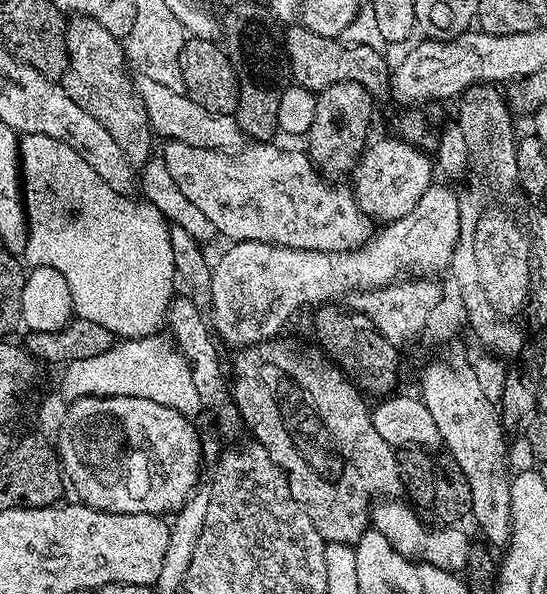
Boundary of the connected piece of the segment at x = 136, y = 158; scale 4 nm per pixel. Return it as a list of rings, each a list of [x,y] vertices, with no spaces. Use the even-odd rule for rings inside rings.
[[[75,16],[67,22],[67,53],[67,71],[62,76],[61,85],[69,100],[81,104],[93,120],[101,120],[101,124],[109,128],[109,136],[121,144],[121,152],[125,152],[132,166],[142,167],[153,153],[153,131],[132,75],[127,75],[129,63],[124,43],[115,38],[113,32],[101,28],[97,20]]]

